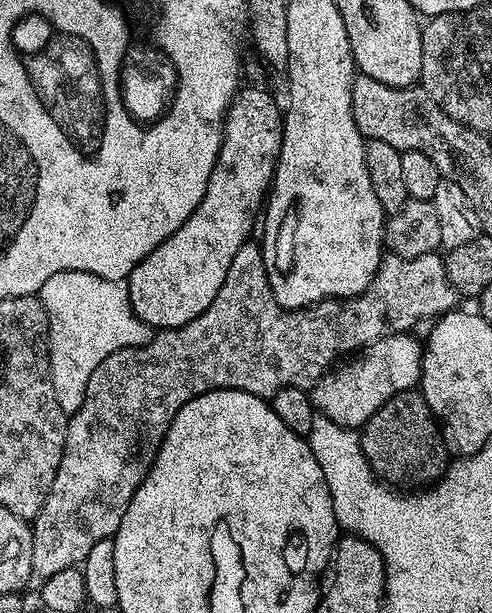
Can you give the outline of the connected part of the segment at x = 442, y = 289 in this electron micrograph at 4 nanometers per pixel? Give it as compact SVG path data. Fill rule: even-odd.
M255 241L243 243L241 249L237 249L237 257L233 257L233 265L229 265L229 269L225 273L225 281L221 281L221 289L217 289L217 297L213 297L213 305L209 305L209 309L205 309L205 313L201 313L201 317L193 317L193 321L180 327L168 327L160 330L158 333L152 334L149 342L142 343L139 347L126 347L117 353L109 353L109 357L105 357L105 361L101 361L101 365L97 365L97 369L93 369L93 377L89 377L89 385L85 385L85 401L81 401L81 409L77 409L74 415L68 418L65 449L61 457L61 465L57 465L57 477L53 477L53 485L45 497L45 505L41 505L41 509L36 513L31 523L31 532L33 533L32 580L42 581L53 577L53 573L57 573L60 569L79 567L83 558L89 553L89 549L93 549L93 545L97 545L97 541L115 538L117 529L121 525L121 517L125 517L125 509L129 505L129 501L133 501L133 493L137 493L141 481L145 481L145 477L165 441L165 433L169 429L173 417L177 417L177 413L189 401L193 401L193 397L204 395L207 391L217 391L228 387L270 400L271 396L276 395L282 387L302 387L304 389L314 387L315 382L332 370L333 364L340 357L347 357L360 349L366 349L377 340L390 335L402 335L410 332L415 329L411 327L417 326L418 323L423 323L426 319L428 321L434 320L452 310L458 304L455 302L460 302L461 296L453 289L453 285L445 273L443 261L444 256L439 253L422 255L412 259L402 259L387 253L384 254L383 260L379 263L373 281L360 295L355 295L351 299L327 299L324 303L315 303L311 307L289 311L279 306L279 302L273 297L271 286L267 284L262 246Z

